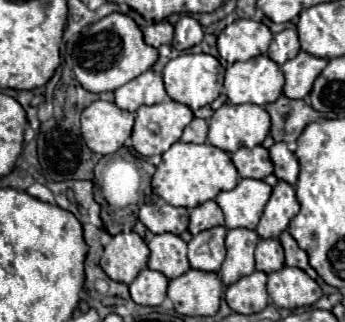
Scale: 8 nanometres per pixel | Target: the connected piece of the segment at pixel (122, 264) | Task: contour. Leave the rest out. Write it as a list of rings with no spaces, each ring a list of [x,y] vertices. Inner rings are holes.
[[[120,233],[104,247],[100,265],[112,281],[132,283],[148,265],[148,245],[138,233]]]

